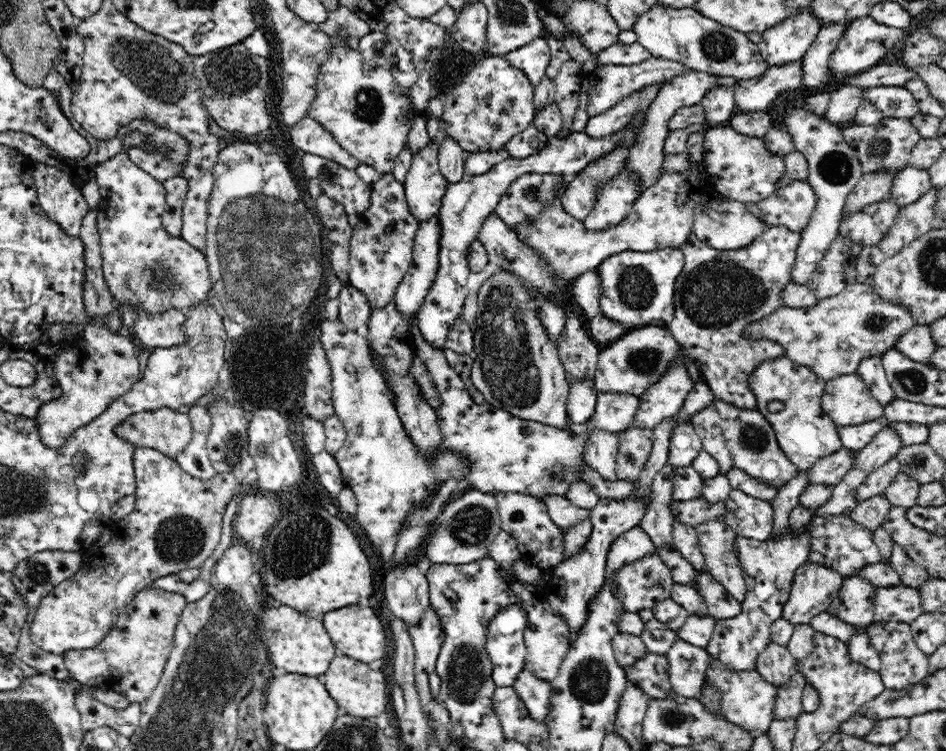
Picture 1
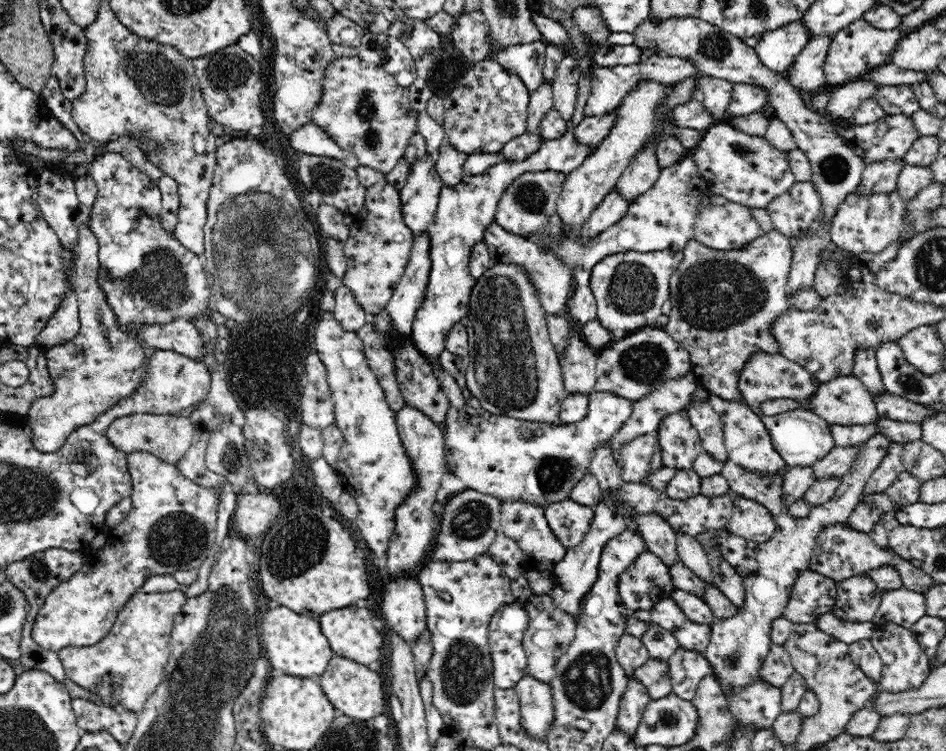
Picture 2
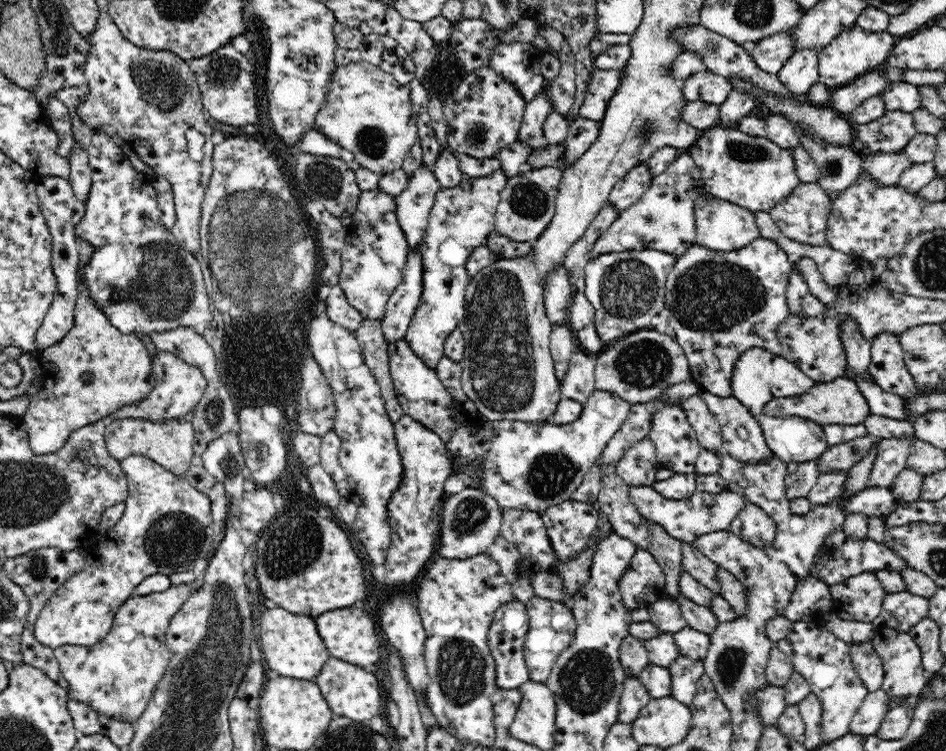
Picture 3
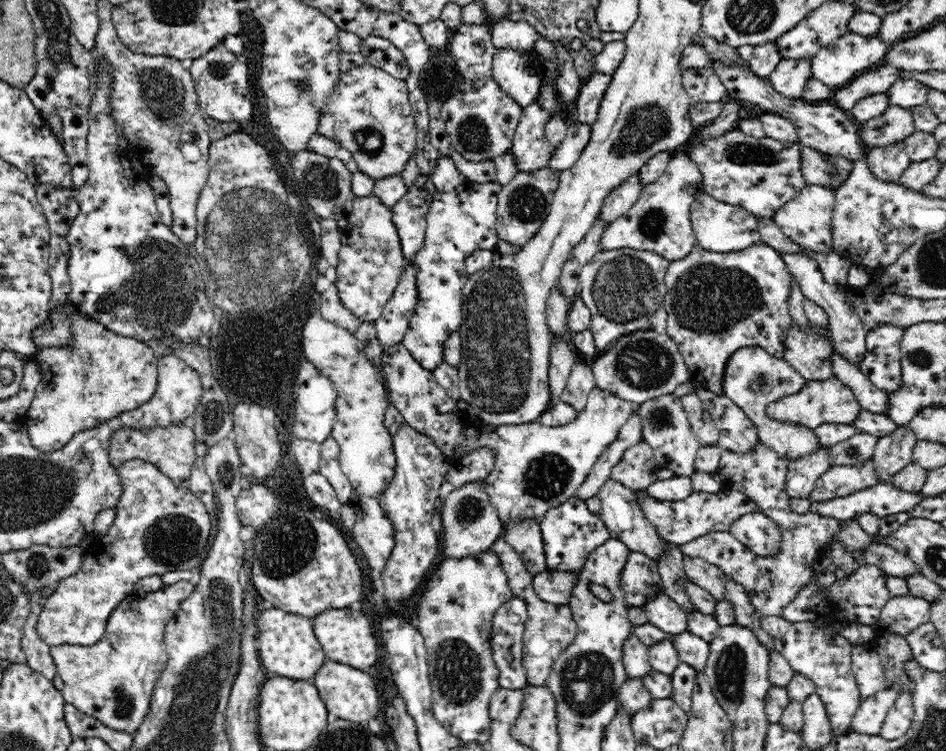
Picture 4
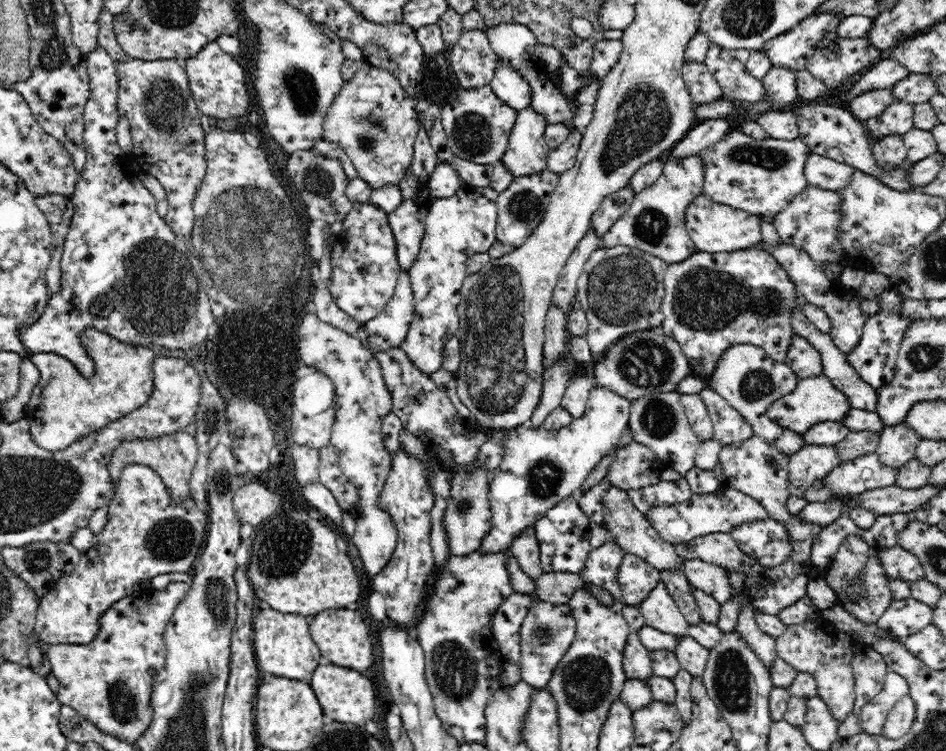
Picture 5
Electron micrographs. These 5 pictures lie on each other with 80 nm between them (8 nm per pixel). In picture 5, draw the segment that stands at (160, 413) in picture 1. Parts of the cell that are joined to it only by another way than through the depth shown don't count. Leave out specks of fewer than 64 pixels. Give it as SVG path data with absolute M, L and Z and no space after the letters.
M182 430L172 432L172 434L164 434L160 438L150 438L150 440L132 438L132 440L124 440L124 443L112 454L109 465L110 479L112 486L116 486L120 481L124 467L128 467L130 464L148 466L162 479L162 483L166 485L173 502L182 502L190 495L191 475L198 458L195 437Z

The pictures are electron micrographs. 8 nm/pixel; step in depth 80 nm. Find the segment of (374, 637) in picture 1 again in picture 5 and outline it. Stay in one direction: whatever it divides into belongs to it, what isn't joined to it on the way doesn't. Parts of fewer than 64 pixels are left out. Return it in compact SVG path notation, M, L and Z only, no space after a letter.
M340 608L340 610L322 611L309 620L309 626L311 637L317 644L322 658L326 658L327 662L358 672L364 672L372 666L374 654L372 653L370 630L357 609Z

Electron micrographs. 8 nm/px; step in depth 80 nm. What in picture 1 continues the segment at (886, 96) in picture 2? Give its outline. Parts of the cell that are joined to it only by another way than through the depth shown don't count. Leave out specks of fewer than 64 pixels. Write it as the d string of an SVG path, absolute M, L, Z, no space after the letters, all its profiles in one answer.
M875 86L865 89L862 95L868 98L886 118L911 120L920 113L914 95L906 87Z

